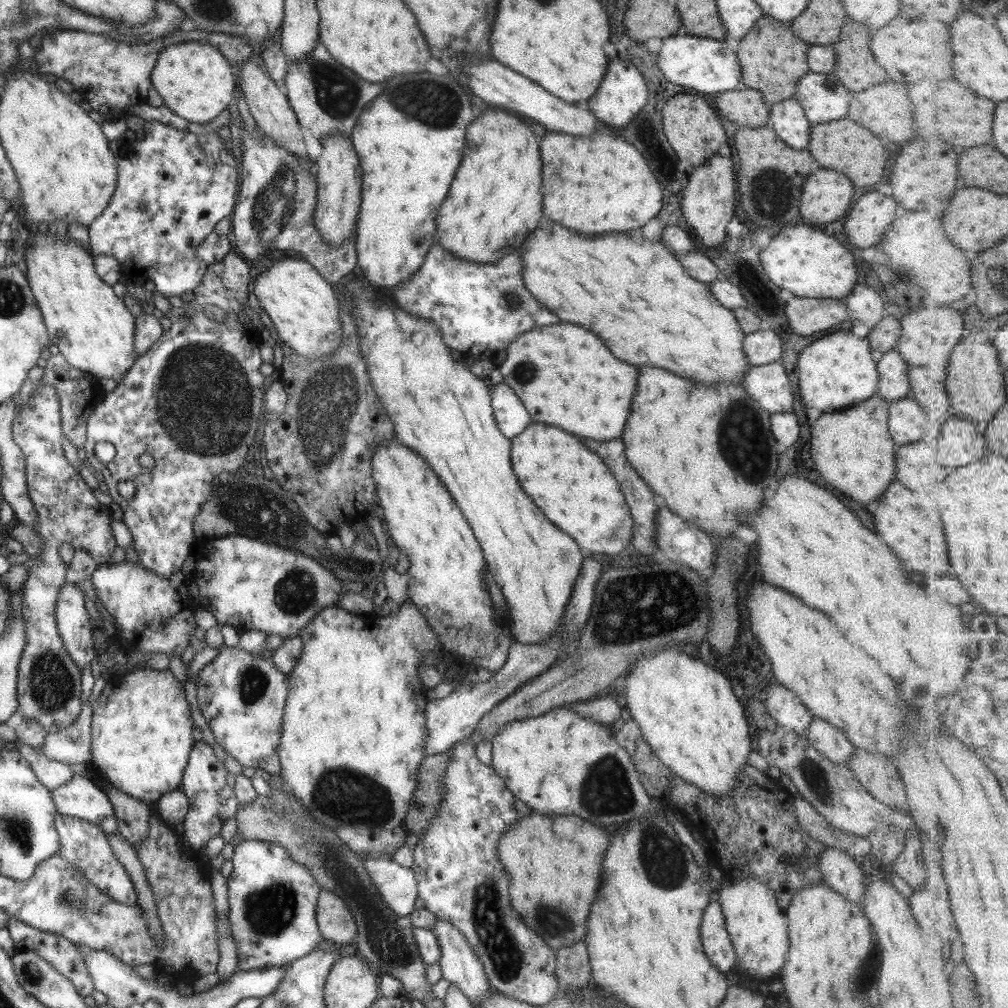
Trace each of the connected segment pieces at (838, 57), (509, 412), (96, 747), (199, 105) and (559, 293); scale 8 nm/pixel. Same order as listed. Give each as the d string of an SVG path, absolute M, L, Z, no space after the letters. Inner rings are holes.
M846 18L842 24L837 44L833 46L835 54L835 76L847 90L863 90L867 86L879 84L887 78L885 70L879 68L869 52L869 34L859 24L853 24Z
M503 383L490 385L490 406L499 432L511 440L531 422L515 393Z
M142 668L125 675L113 675L91 709L91 768L123 794L151 806L163 794L181 789L183 769L194 744L191 734L195 730L191 726L189 707L183 686L168 669L156 671Z
M203 40L171 44L159 53L150 84L173 114L187 122L203 125L233 102L235 78L232 68L217 48Z
M552 224L549 228L533 230L519 248L523 260L521 278L525 288L559 320L577 324L603 340L609 352L631 366L657 366L691 382L728 384L739 381L749 363L745 361L741 340L743 331L728 309L721 307L709 287L690 278L679 260L663 244L649 242L639 230L625 234L603 234L595 238L571 234Z

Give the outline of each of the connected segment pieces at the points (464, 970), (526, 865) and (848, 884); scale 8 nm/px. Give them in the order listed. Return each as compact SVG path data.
M436 919L433 922L431 931L435 933L437 943L439 943L439 951L441 951L441 956L437 958L437 964L440 966L442 979L457 986L461 990L460 992L468 999L471 1006L481 1003L482 999L487 999L492 991L490 984L487 982L483 965L475 954L473 954L471 947L461 932L454 926L451 926L447 920L441 919Z
M530 812L497 838L497 859L509 875L511 909L552 950L583 939L589 905L601 886L601 858L609 846L606 829L577 816Z
M826 847L819 856L817 868L821 873L823 884L845 900L860 906L865 875L847 852Z

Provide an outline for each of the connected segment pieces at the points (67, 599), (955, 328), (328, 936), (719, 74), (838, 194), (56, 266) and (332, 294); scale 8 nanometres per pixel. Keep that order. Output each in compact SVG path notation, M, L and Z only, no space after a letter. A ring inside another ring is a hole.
M64 582L55 601L55 622L67 654L79 669L95 656L93 628L83 604L83 592L79 587Z
M925 306L923 310L911 308L913 314L903 315L900 322L900 335L895 343L895 350L899 353L905 364L911 366L923 366L923 364L943 364L949 366L949 358L953 348L961 342L963 336L967 336L963 310L953 310L953 306Z
M320 889L317 894L315 920L325 941L345 945L356 936L357 926L351 912L337 895L327 890Z
M691 34L684 36L673 35L661 39L657 67L663 76L675 84L695 90L702 96L715 95L723 90L735 90L741 80L741 68L737 64L735 54L725 46L725 41L711 38L698 38Z
M815 170L803 184L799 212L809 224L835 222L847 212L851 196L853 188L845 176L833 170Z
M29 227L29 236L36 234L37 237L33 239L31 242L31 246L27 248L23 256L23 260L20 263L20 266L23 269L23 272L28 280L28 285L31 287L33 299L36 300L36 306L41 314L43 319L47 336L49 337L50 344L55 344L57 346L59 353L66 360L72 368L80 371L81 373L85 373L90 375L93 378L97 378L97 380L101 379L112 379L115 382L119 382L119 380L129 371L129 366L135 362L135 353L133 353L133 334L134 334L134 318L128 312L127 308L124 306L122 299L117 298L113 293L113 289L111 286L107 286L104 284L94 272L94 267L92 264L92 257L89 253L83 251L80 248L80 245L77 245L73 239L67 239L64 236L61 239L51 238L49 237L51 234L49 232L39 234L38 230L35 227Z
M291 257L279 261L268 259L268 265L255 279L253 293L263 312L269 316L279 340L293 353L314 360L327 358L339 346L340 294L307 262Z

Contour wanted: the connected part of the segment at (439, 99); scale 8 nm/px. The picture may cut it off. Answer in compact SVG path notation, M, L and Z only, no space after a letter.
M415 72L415 74L409 74L409 76L401 74L401 78L389 78L385 82L385 86L389 86L389 88L385 88L381 96L373 98L363 108L357 124L353 126L353 130L350 132L350 140L355 152L357 152L358 160L361 162L361 180L363 180L363 184L361 184L361 204L359 204L354 230L356 233L354 236L356 239L354 245L356 266L361 269L361 276L369 284L377 286L382 292L385 292L385 295L391 297L395 286L404 282L406 278L411 277L418 270L430 247L434 246L435 224L433 224L433 218L435 218L435 212L437 212L439 204L443 202L443 198L449 190L449 182L453 180L453 174L455 174L455 170L461 162L461 146L465 144L465 128L469 126L469 122L473 122L473 114L471 114L471 106L469 106L469 96L463 92L461 86L449 82L445 76L433 76L433 74L427 74L427 72Z

